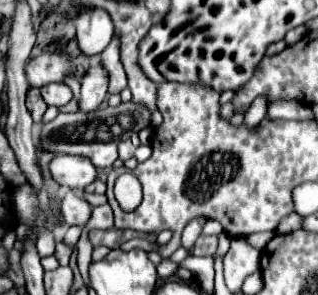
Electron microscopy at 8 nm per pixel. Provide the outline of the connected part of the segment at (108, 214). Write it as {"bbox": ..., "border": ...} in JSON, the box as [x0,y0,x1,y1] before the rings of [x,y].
{"bbox":[85,203,113,231],"border":[[[109,203],[93,207],[85,229],[91,231],[91,229],[111,229],[111,227],[113,227],[113,211],[111,211]]]}

